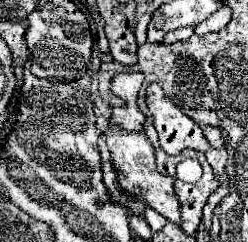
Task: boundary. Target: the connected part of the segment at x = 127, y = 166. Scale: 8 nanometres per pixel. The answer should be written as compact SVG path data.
M106 129L108 137L108 147L112 153L112 163L118 171L118 179L132 179L132 189L130 193L140 195L152 209L156 209L160 215L164 215L168 221L174 221L180 225L180 209L178 209L178 199L174 193L174 179L166 177L158 171L156 159L154 159L154 149L150 141L146 139L144 133L134 131L118 131L118 129Z

